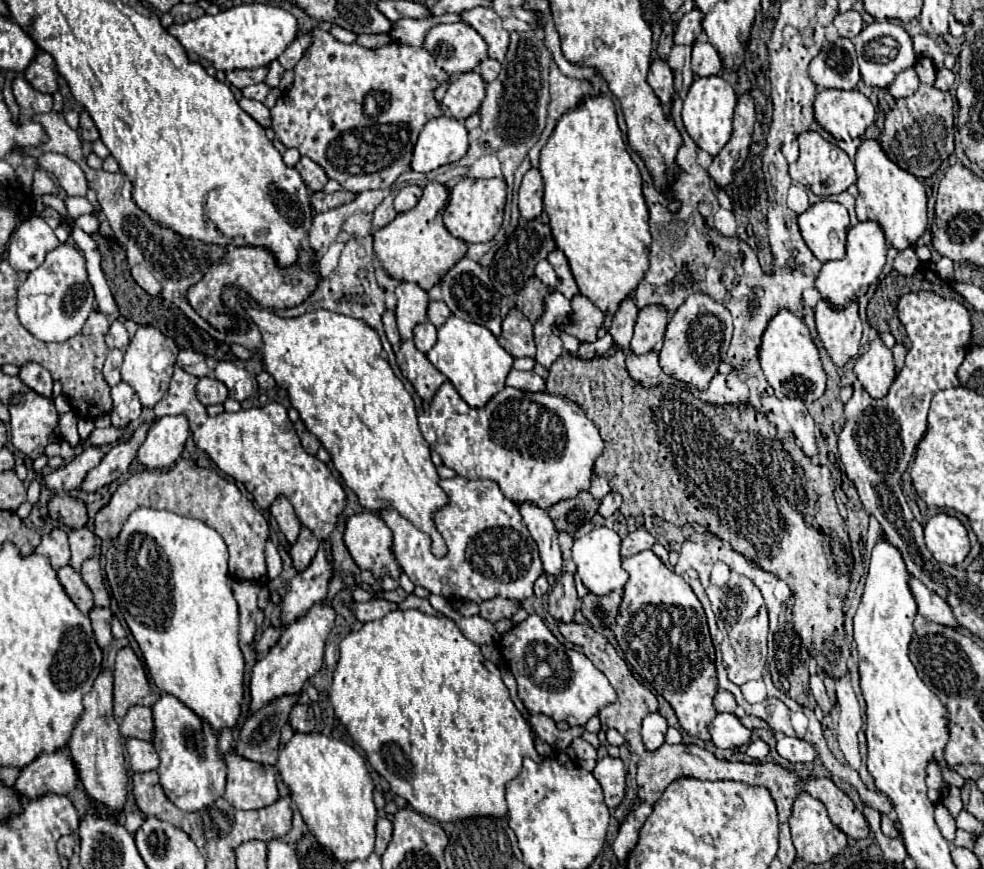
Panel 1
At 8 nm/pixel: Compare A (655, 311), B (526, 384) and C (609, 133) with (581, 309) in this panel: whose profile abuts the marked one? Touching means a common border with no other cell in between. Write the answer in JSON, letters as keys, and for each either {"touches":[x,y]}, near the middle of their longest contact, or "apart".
{"A":"apart","B":"apart","C":{"touches":[592,302]}}

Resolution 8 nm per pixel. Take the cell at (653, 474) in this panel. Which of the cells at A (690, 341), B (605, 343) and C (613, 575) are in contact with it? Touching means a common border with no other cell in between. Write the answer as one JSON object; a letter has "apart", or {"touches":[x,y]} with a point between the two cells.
{"A":{"touches":[688,386]},"B":{"touches":[590,358]},"C":"apart"}

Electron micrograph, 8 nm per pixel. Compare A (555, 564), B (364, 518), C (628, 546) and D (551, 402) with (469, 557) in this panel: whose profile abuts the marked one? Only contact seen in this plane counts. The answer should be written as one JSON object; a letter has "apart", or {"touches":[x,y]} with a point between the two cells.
{"A":{"touches":[532,537]},"B":{"touches":[391,541]},"C":"apart","D":{"touches":[491,480]}}

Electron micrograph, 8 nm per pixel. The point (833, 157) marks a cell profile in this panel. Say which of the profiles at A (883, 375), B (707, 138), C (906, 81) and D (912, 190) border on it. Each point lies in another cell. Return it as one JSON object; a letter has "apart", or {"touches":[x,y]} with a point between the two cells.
{"A":"apart","B":"apart","C":"apart","D":{"touches":[855,171]}}

